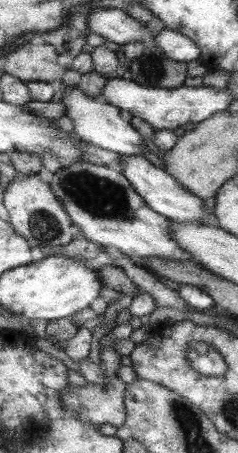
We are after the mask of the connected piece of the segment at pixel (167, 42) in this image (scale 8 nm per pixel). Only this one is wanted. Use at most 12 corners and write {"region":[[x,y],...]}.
{"region":[[163,28],[153,38],[163,55],[175,62],[200,56],[186,36]]}

